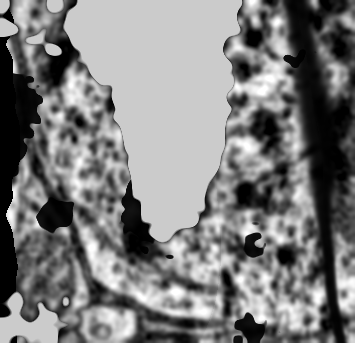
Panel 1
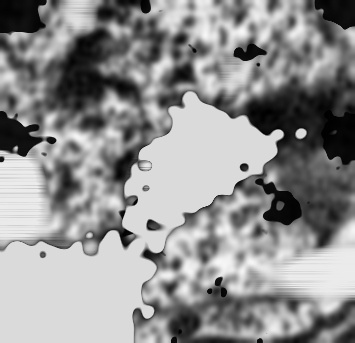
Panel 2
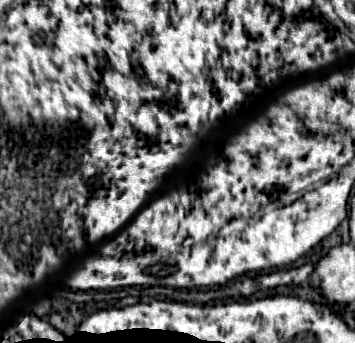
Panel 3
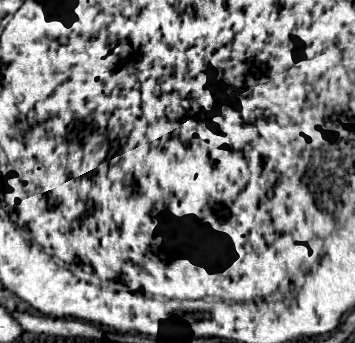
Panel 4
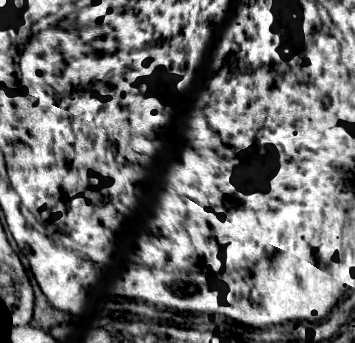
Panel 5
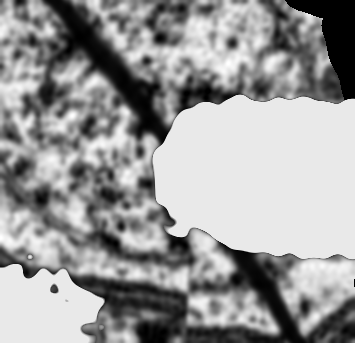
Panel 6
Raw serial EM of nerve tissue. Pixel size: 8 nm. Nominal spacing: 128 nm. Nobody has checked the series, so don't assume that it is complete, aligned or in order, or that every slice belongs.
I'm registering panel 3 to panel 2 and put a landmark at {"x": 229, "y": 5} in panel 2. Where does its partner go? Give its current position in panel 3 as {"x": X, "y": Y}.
{"x": 116, "y": 22}

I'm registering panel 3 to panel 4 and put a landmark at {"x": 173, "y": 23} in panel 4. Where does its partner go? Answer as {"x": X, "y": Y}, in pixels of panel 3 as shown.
{"x": 205, "y": 50}

